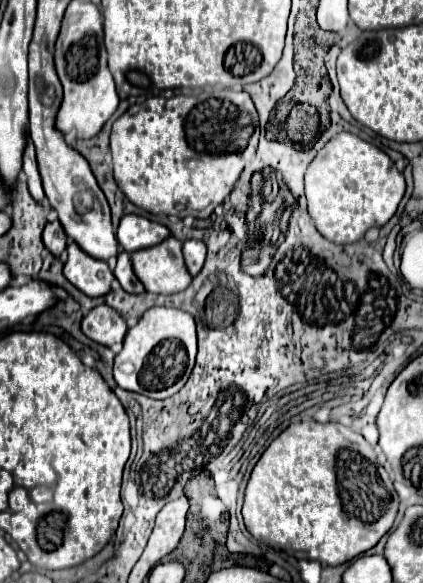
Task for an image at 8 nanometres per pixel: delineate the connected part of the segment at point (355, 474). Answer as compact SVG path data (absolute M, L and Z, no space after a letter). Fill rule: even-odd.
M318 421L292 423L290 427L286 427L270 443L270 447L262 453L262 457L258 459L258 463L252 469L250 481L248 481L246 491L244 491L244 507L242 507L244 525L246 525L246 529L250 531L250 535L256 541L285 552L304 551L304 553L308 553L310 559L316 559L322 565L340 565L340 563L346 563L346 561L354 559L356 555L368 551L368 549L372 549L380 541L380 537L390 531L390 527L392 527L392 523L396 519L396 513L398 513L398 495L396 495L396 491L392 487L392 481L388 479L386 471L376 467L376 455L374 455L372 447L364 441L364 437L354 433L354 431L350 431L350 429L344 429L344 425L340 425L340 423L318 423Z

